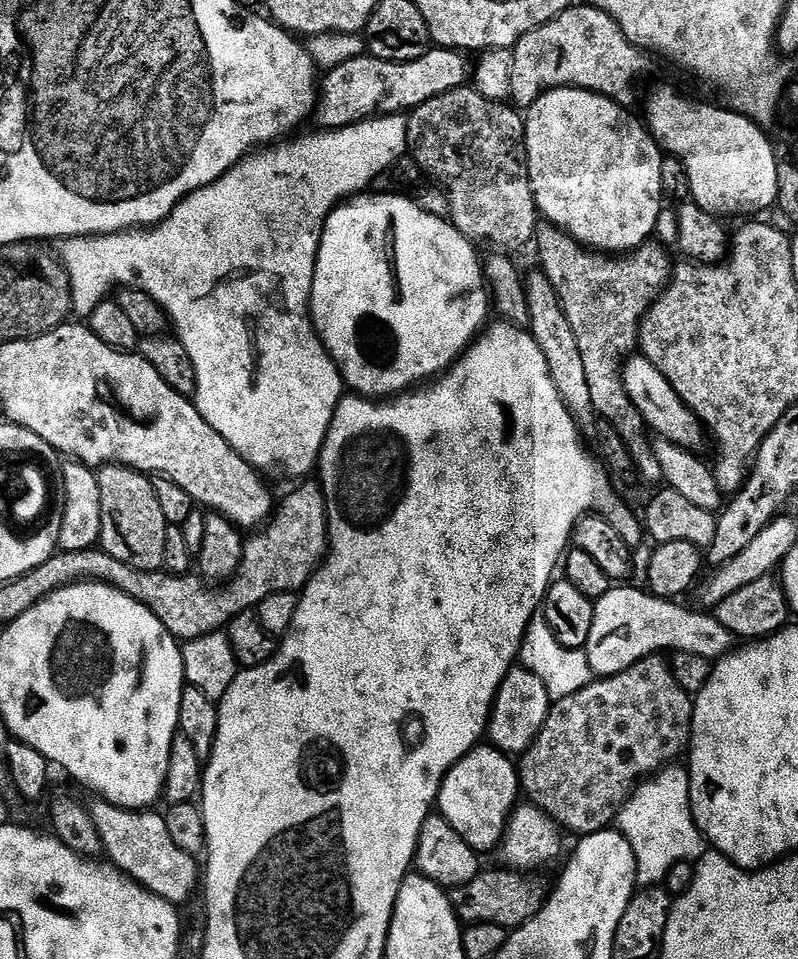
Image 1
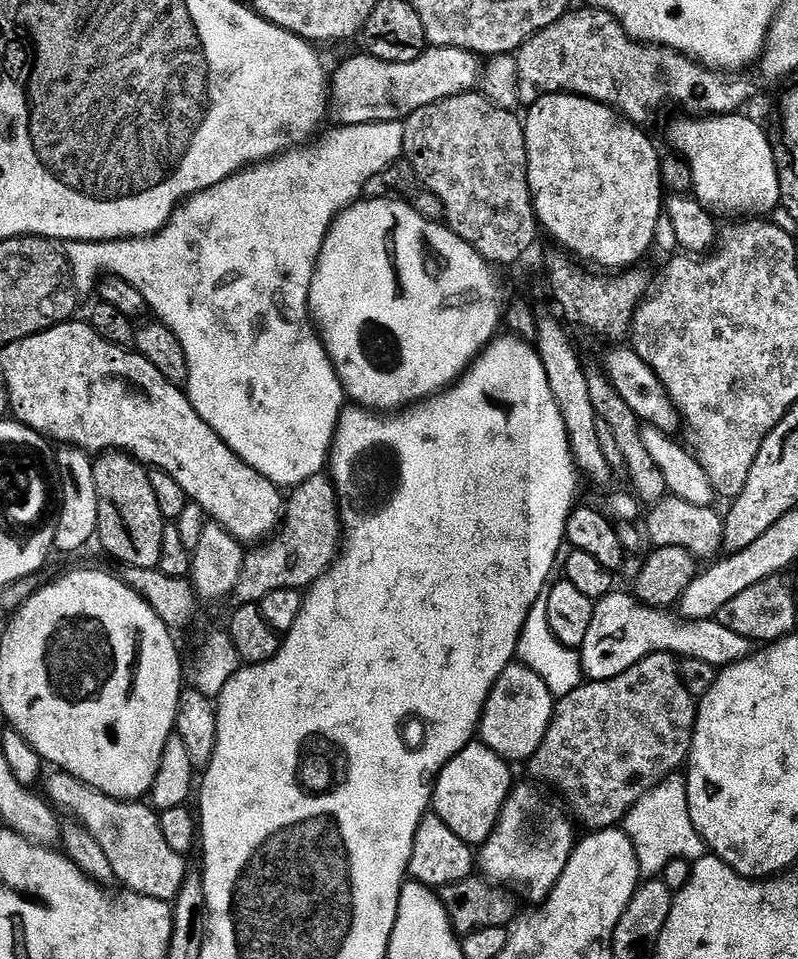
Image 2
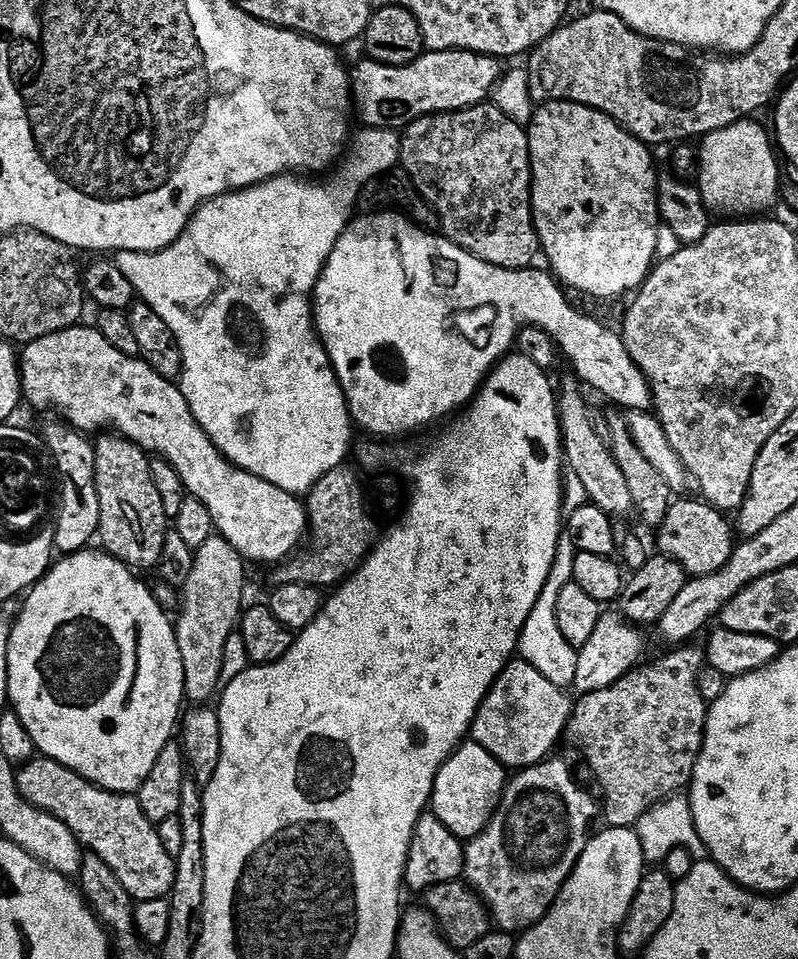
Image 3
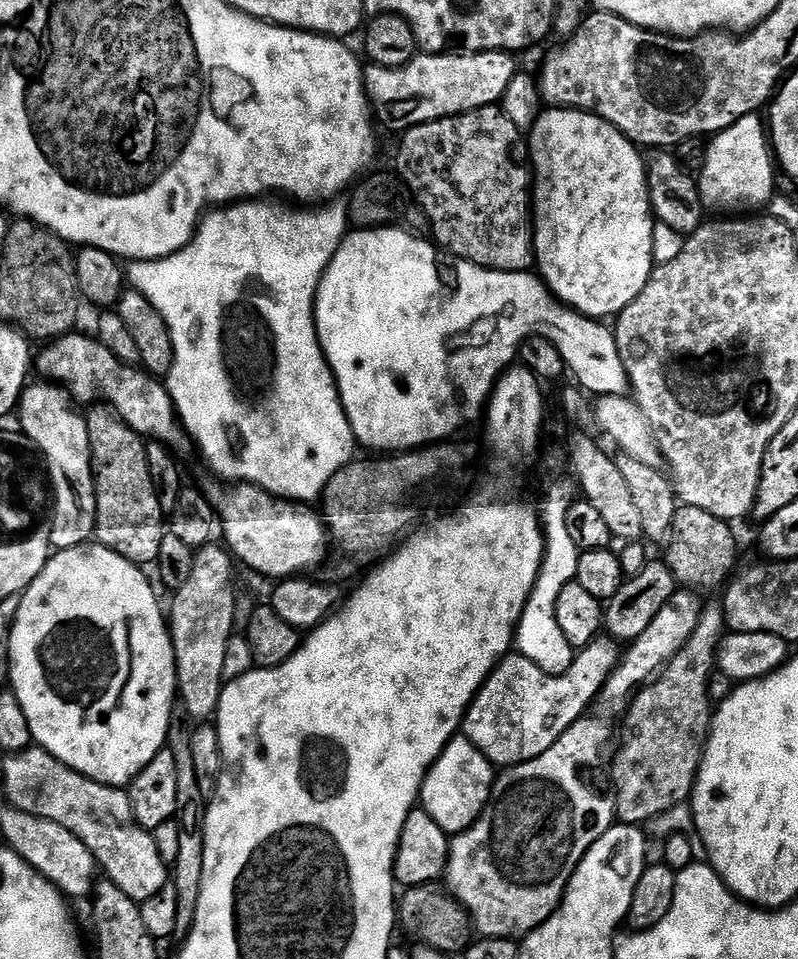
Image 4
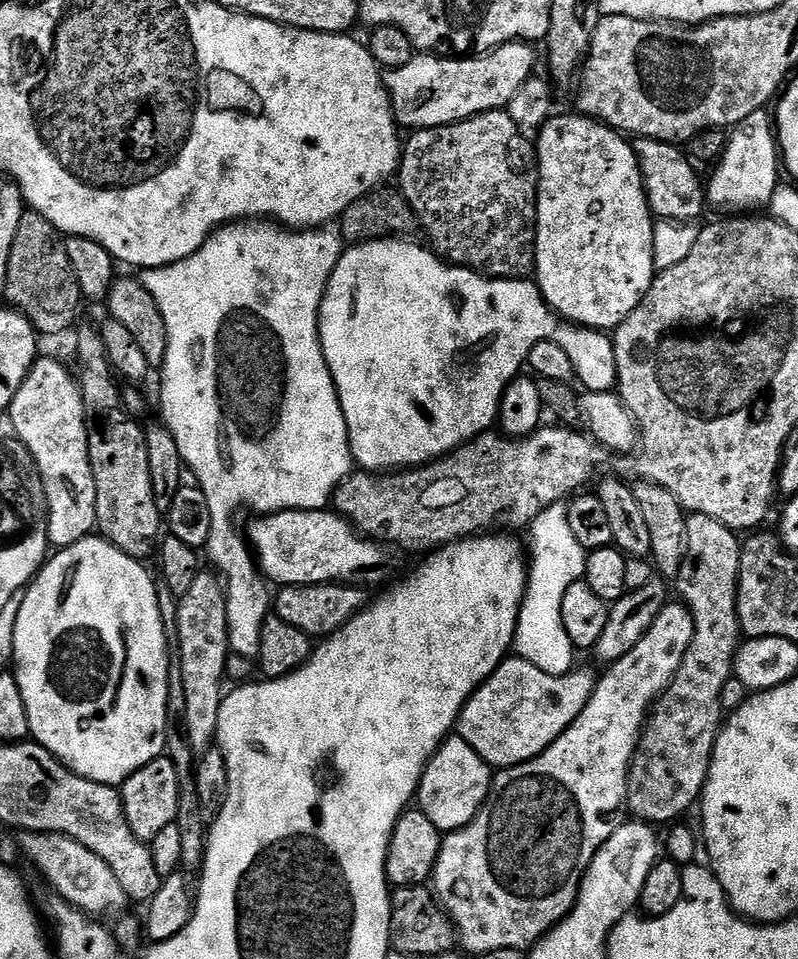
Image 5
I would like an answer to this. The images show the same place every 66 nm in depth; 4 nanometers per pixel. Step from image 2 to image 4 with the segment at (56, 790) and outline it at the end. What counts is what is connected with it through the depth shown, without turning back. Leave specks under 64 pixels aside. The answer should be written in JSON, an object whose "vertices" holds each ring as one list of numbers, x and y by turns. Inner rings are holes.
{"vertices":[[39,746,9,755,5,760,8,760,4,764,4,796,8,799,5,801,18,811,58,822,58,826,66,826,70,834,77,836,88,847,103,875,112,880,126,897,143,902,154,898,154,894,158,894,163,888,169,887,169,865,164,864,158,846,155,845,153,833,134,818,134,806,124,788,111,788,94,782,78,774,70,766,58,762,58,758,54,758]]}

